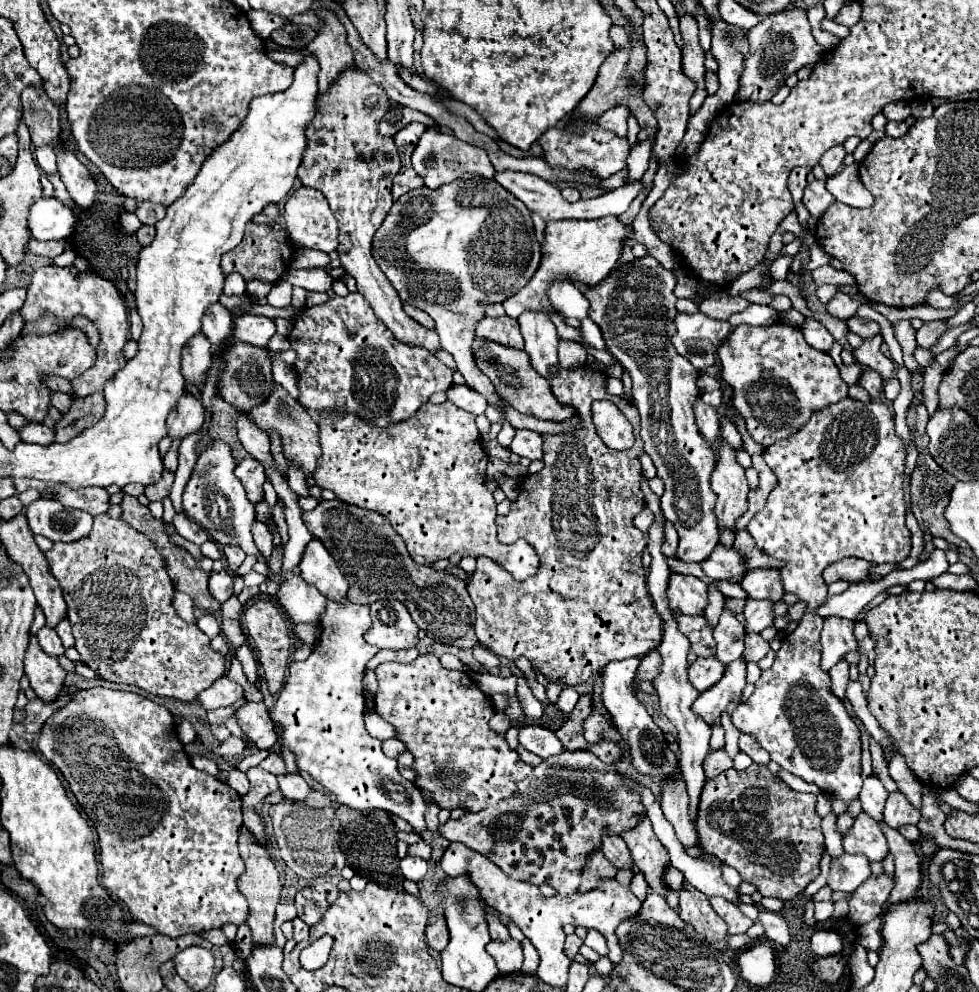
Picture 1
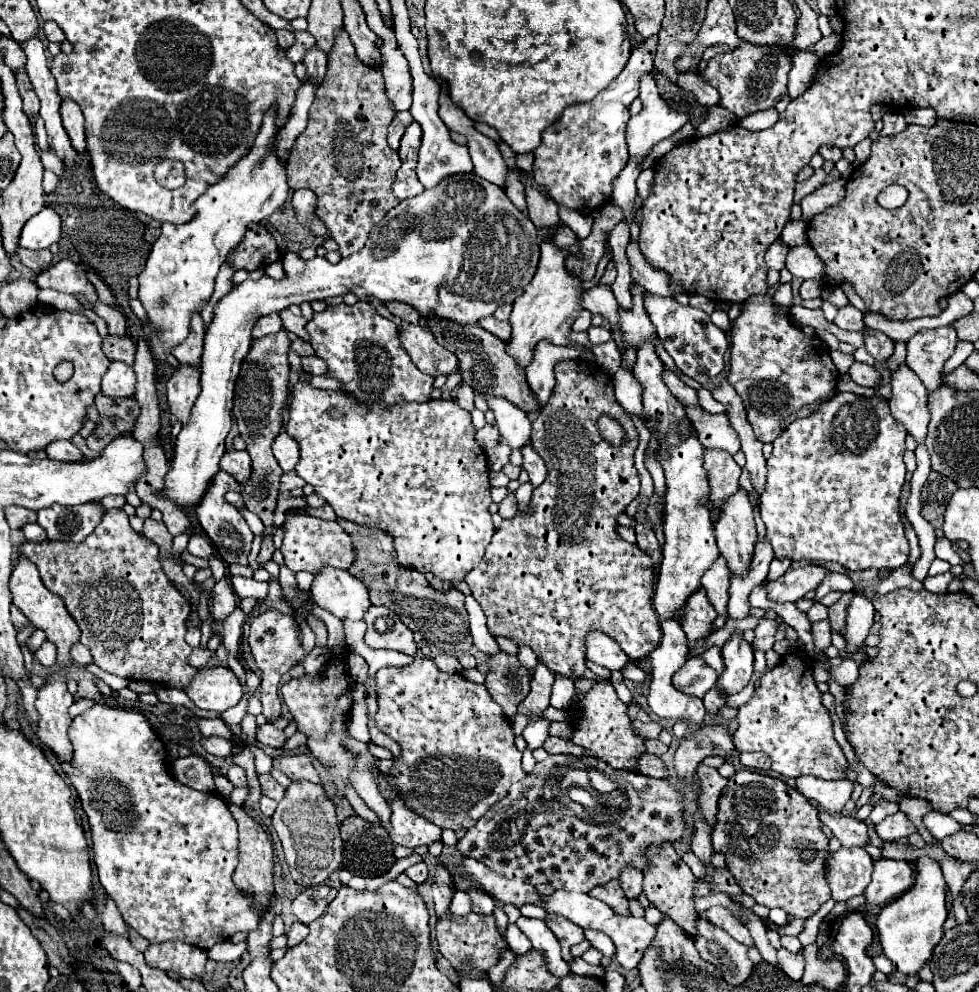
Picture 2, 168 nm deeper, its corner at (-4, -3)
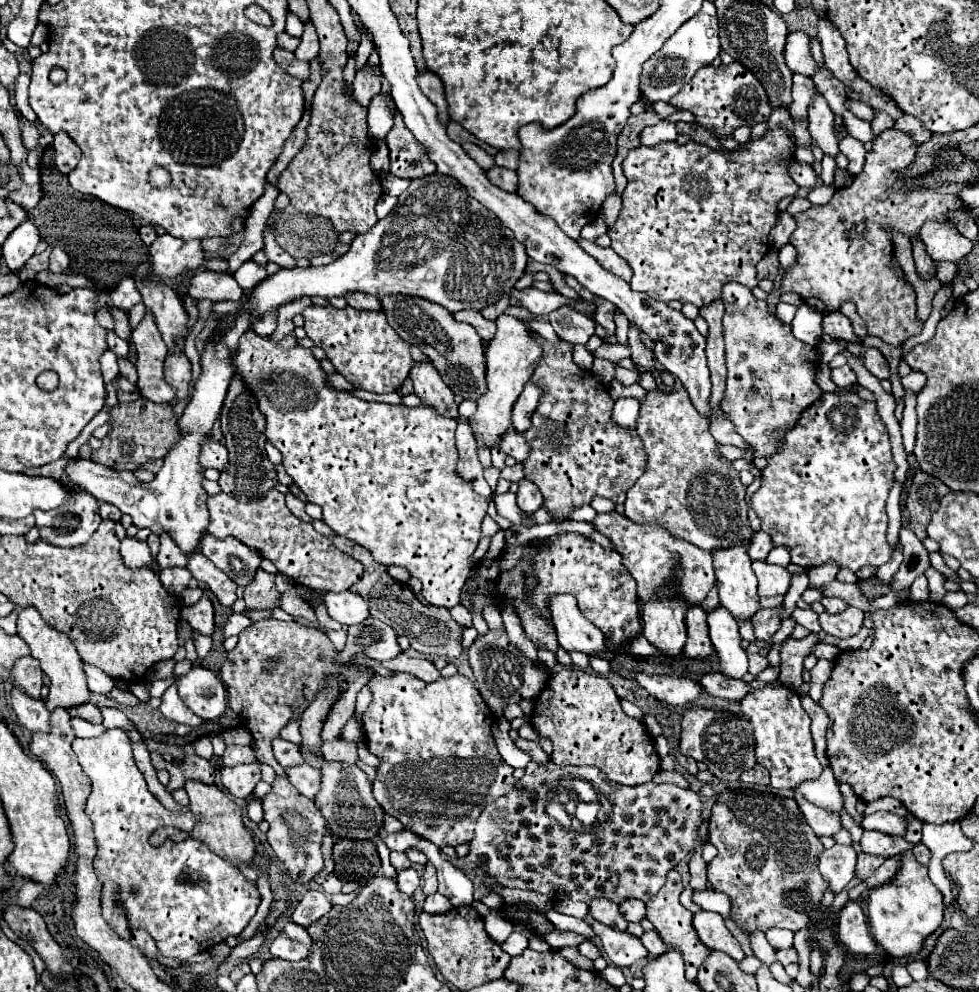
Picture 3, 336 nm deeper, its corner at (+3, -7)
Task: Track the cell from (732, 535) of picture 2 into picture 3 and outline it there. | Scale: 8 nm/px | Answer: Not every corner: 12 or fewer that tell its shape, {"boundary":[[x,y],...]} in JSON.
{"boundary":[[747,544],[713,550],[721,606],[759,610]]}

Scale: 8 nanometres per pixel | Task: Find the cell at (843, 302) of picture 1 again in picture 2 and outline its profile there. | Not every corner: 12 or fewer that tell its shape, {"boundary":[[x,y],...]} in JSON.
{"boundary":[[854,306],[838,310],[834,324],[864,332],[862,312]]}

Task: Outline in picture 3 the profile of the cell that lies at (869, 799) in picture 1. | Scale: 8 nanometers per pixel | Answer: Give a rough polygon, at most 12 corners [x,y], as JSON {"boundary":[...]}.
{"boundary":[[875,812],[863,818],[863,830],[905,836],[901,816]]}

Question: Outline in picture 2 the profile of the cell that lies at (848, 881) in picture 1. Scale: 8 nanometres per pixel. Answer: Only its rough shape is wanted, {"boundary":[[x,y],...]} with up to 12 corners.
{"boundary":[[840,848],[826,858],[834,900],[870,884],[872,858],[864,848]]}

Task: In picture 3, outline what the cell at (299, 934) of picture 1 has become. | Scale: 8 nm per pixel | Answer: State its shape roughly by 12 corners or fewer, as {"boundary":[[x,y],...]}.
{"boundary":[[287,922],[271,942],[271,954],[301,960],[311,948],[309,932]]}

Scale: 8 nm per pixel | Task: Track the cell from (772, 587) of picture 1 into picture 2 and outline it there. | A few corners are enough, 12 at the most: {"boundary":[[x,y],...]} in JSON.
{"boundary":[[774,558],[770,564],[770,580],[776,580],[792,564],[788,558]]}

